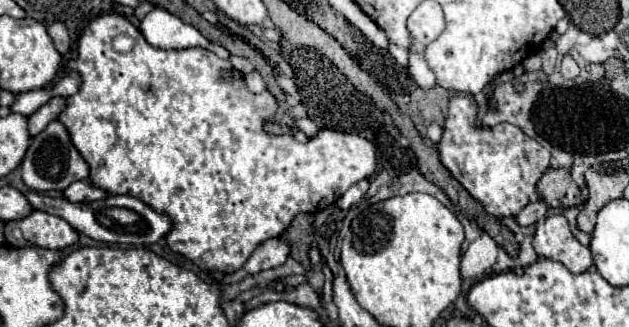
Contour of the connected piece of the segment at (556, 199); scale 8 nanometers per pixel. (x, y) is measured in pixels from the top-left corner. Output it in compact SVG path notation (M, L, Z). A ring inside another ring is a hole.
M550 168L536 184L538 196L542 202L546 202L550 208L570 208L580 206L580 190L570 178L570 172L564 168Z

